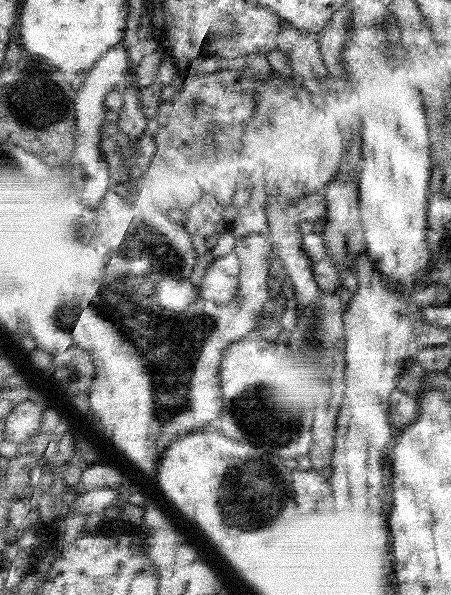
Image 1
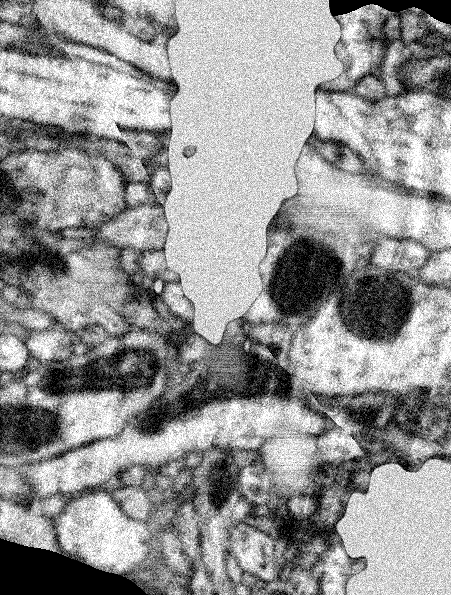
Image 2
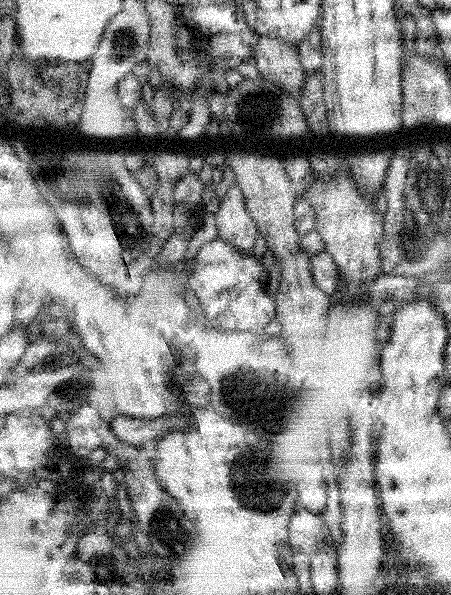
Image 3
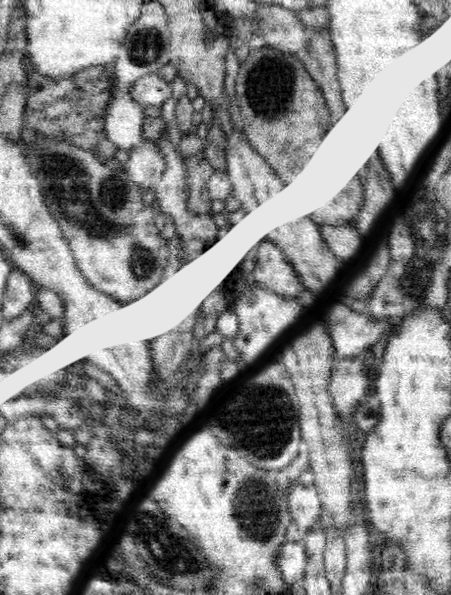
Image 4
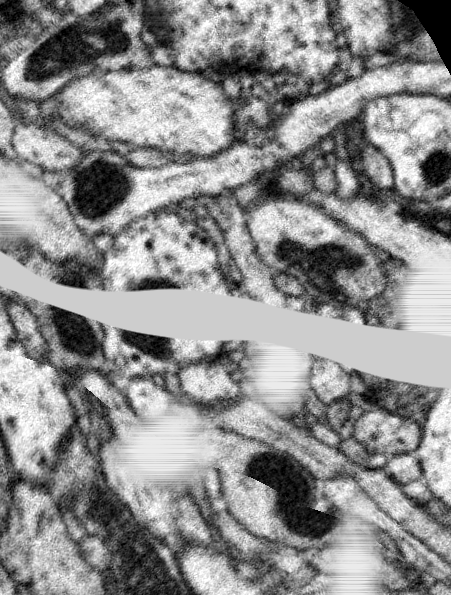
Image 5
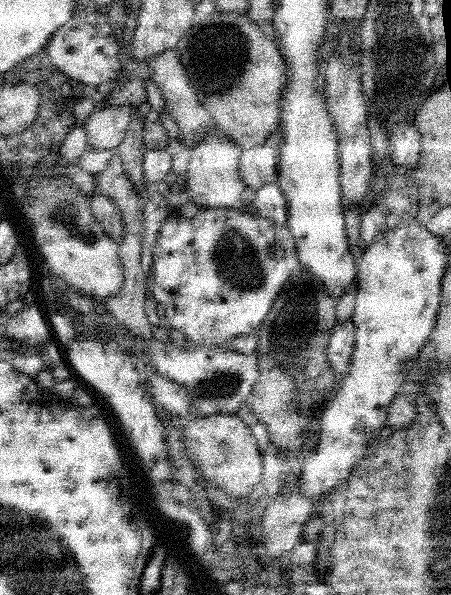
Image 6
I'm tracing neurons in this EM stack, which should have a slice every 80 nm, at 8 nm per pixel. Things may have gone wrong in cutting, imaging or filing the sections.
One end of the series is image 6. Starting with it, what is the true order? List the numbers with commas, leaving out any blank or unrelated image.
6, 5, 4, 3, 2, 1

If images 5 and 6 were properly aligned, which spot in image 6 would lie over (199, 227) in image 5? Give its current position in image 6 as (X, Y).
(158, 297)

